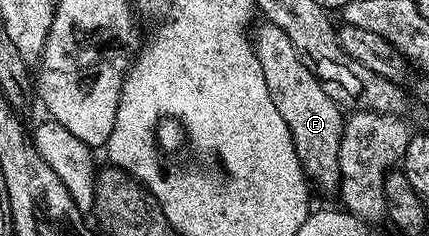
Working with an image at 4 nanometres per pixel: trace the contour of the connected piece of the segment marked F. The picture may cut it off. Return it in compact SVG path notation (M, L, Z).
M263 20L253 30L255 55L265 76L265 88L281 112L291 133L291 143L296 150L297 160L303 166L303 173L323 190L338 191L339 188L339 141L343 135L345 114L325 92L323 83L305 68L293 40L277 28L277 24Z

